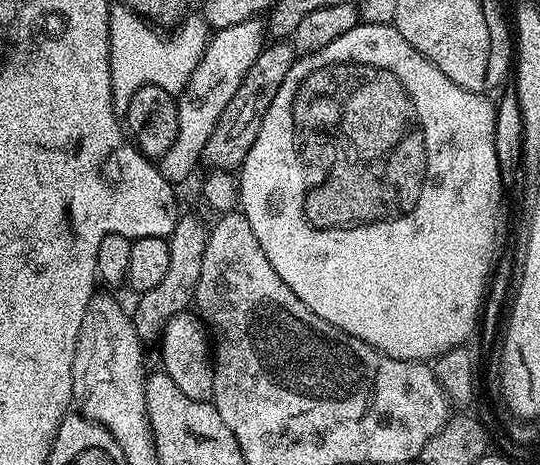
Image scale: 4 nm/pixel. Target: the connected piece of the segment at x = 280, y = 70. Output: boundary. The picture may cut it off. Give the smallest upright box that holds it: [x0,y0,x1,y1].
[201,42,294,172]

